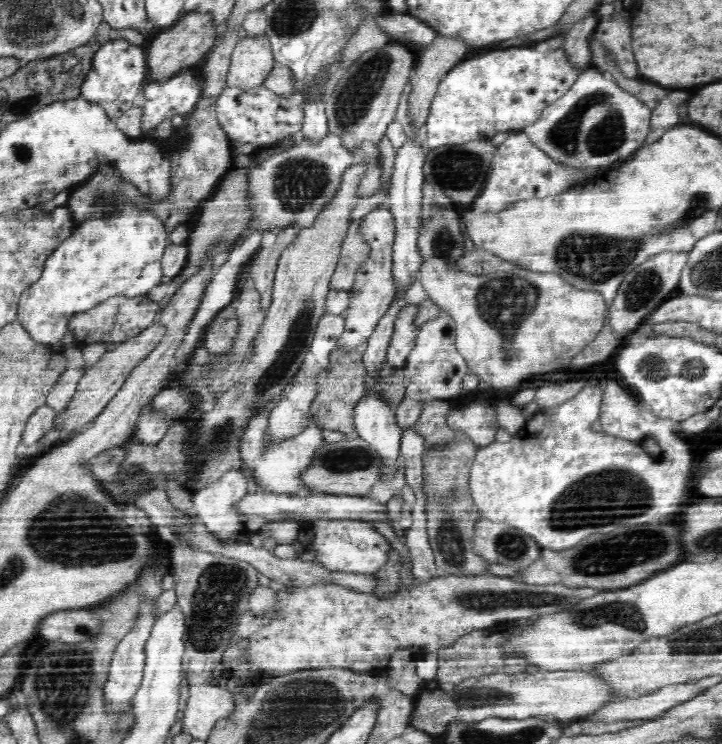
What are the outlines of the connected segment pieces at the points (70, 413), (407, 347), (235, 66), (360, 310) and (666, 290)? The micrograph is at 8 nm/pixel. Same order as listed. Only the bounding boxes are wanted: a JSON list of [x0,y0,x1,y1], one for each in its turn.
[[54,323,165,434],[387,303,419,369],[227,33,275,90],[337,206,397,350],[608,252,689,338]]

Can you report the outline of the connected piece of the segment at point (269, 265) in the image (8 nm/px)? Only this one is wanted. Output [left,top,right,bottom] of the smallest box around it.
[247,224,301,312]

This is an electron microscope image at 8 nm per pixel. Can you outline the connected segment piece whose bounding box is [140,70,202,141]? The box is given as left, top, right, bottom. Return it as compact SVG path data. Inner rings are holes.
M182 70L178 75L171 76L170 79L152 81L146 79L143 85L141 96L143 97L141 132L153 138L157 138L155 128L158 128L164 120L172 120L174 116L188 116L196 108L196 102L200 100L202 88L202 73L194 74L190 70Z

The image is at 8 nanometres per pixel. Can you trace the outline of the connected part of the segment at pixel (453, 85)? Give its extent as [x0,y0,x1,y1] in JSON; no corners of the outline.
[427,46,580,149]

